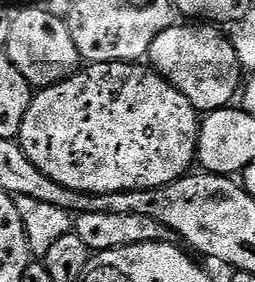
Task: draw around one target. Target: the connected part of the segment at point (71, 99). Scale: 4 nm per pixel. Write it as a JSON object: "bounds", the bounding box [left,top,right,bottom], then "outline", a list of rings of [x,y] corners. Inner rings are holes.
{"bounds":[17,62,200,192],"outline":[[[112,62],[111,64],[91,64],[74,73],[64,82],[53,84],[51,88],[41,89],[31,99],[28,114],[24,114],[24,122],[17,134],[17,141],[22,145],[24,154],[32,158],[32,162],[52,182],[60,182],[60,186],[68,186],[77,192],[131,192],[137,188],[159,188],[165,184],[176,182],[180,177],[187,175],[195,167],[198,154],[198,129],[200,127],[200,113],[162,76],[154,71],[153,67],[142,62]]]}

